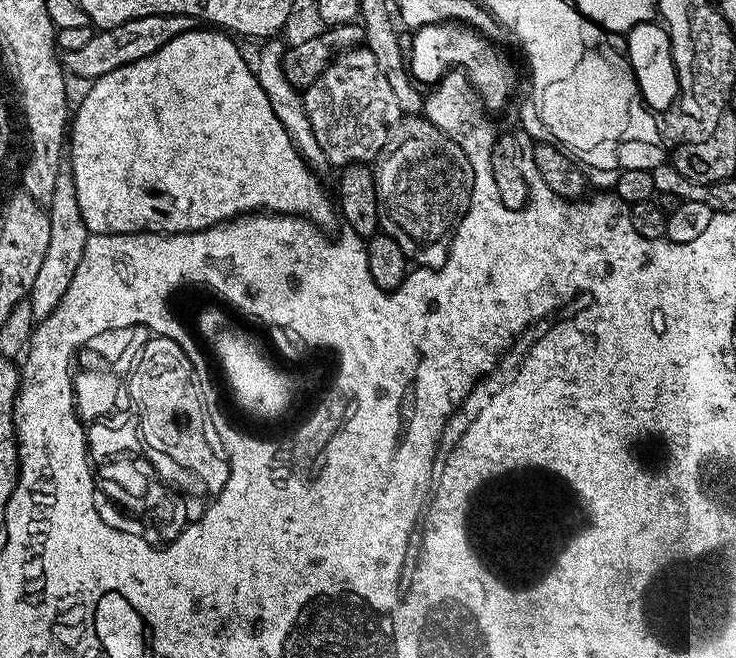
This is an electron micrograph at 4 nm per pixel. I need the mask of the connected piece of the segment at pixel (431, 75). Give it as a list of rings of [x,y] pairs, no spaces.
[[[450,21],[424,25],[415,29],[412,36],[411,42],[408,42],[408,61],[409,72],[415,83],[434,86],[452,67],[458,67],[464,71],[472,87],[480,95],[487,111],[493,112],[505,106],[510,94],[510,72],[495,49],[497,47],[477,30],[461,22]]]

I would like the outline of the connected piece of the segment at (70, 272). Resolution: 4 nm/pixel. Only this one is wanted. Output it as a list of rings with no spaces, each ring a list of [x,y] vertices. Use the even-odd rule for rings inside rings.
[[[62,170],[58,174],[54,198],[47,204],[46,211],[50,218],[50,246],[46,248],[46,258],[38,270],[38,278],[34,278],[34,286],[30,293],[32,318],[36,322],[45,320],[58,306],[58,302],[62,302],[62,294],[66,294],[70,280],[78,270],[78,262],[82,262],[90,235],[86,222],[82,220],[82,210],[78,210],[78,198],[71,171]]]

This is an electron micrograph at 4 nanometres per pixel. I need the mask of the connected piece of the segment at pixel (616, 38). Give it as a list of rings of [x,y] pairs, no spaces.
[[[662,2],[658,4],[658,12],[648,20],[636,20],[629,27],[610,27],[600,31],[600,35],[608,42],[624,46],[624,50],[630,54],[630,70],[638,72],[636,96],[646,102],[649,109],[668,108],[679,101],[680,78],[672,61],[672,26],[662,10]]]

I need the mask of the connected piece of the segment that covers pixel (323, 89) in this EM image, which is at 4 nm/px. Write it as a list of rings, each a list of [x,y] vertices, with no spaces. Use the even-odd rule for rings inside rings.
[[[366,46],[339,53],[328,65],[328,69],[311,86],[303,89],[302,95],[310,126],[314,126],[314,134],[318,138],[318,146],[332,166],[368,164],[375,161],[388,147],[392,130],[402,119],[398,98],[394,98],[394,89],[390,82],[386,82],[386,74],[382,74],[374,54]]]

